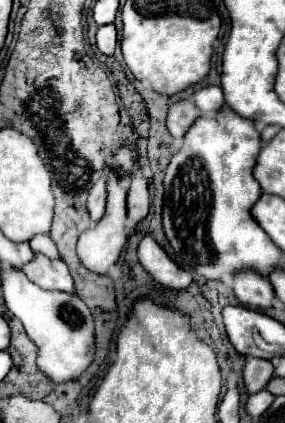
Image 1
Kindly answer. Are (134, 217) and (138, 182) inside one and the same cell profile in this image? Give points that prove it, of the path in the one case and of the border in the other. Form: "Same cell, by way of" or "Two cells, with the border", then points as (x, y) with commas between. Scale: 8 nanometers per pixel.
Same cell, by way of (137, 214)

